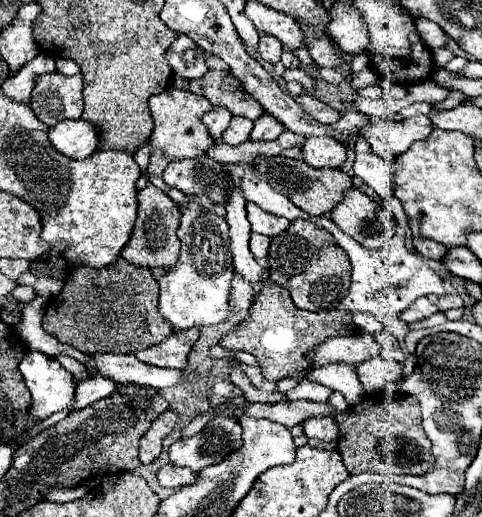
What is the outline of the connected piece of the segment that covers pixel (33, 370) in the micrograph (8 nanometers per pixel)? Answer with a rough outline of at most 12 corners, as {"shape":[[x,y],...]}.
{"shape":[[26,352],[20,372],[30,416],[74,406],[76,378],[58,360]]}

